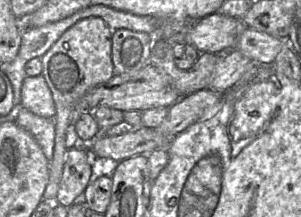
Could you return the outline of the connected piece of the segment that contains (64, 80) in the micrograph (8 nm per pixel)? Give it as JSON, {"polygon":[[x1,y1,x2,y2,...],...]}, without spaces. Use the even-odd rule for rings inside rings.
{"polygon":[[99,17,82,19,66,30,53,46,42,56,42,73,53,97,56,108,55,145,53,157,49,162,48,182,43,200,55,200,62,177,67,148,66,130,75,124,75,103,90,89,110,80,114,75,111,58,112,30]]}

